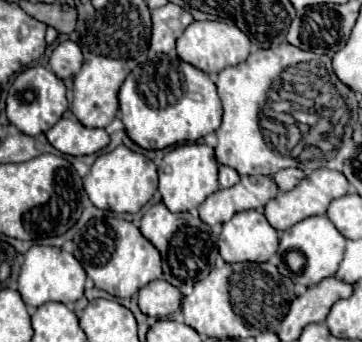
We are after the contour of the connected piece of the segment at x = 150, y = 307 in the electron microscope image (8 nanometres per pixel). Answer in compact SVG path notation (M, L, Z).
M156 279L140 289L140 311L150 317L168 317L180 309L180 291L164 279Z

